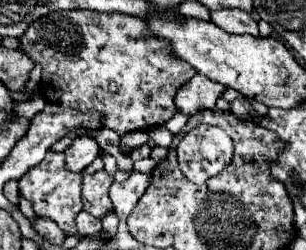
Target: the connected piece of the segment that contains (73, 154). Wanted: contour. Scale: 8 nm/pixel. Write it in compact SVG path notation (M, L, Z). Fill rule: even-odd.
M80 135L72 141L72 145L64 153L66 153L66 167L70 171L80 173L84 167L88 167L100 155L100 147L92 137Z

